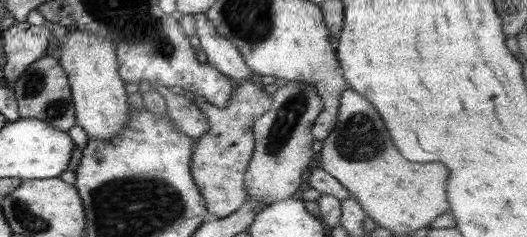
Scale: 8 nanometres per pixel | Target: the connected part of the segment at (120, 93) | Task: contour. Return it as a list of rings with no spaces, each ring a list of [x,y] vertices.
[[[79,29],[67,30],[57,48],[58,64],[70,87],[75,124],[87,137],[106,139],[119,132],[129,120],[130,106],[125,102],[125,84],[117,74],[115,50],[111,41]]]

